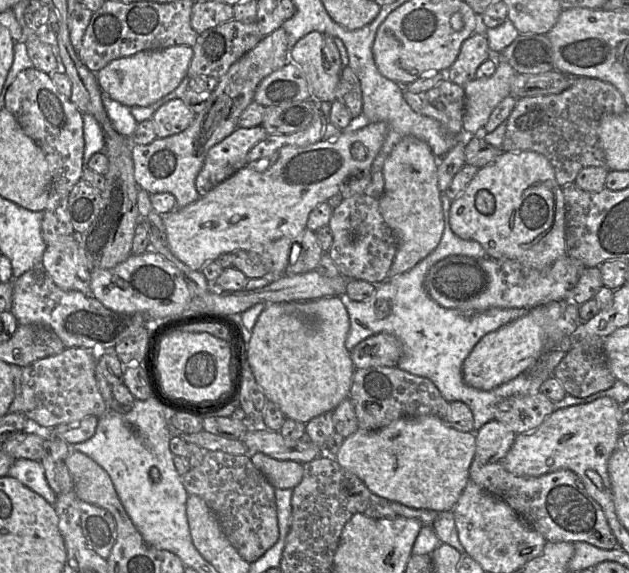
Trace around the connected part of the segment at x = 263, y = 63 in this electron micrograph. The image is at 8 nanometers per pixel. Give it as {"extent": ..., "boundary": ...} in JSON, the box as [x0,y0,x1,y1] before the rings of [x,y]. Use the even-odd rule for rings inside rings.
{"extent":[132,27,290,209],"boundary":[[[280,27],[265,36],[252,50],[235,62],[219,79],[205,109],[198,113],[193,123],[183,132],[165,138],[156,138],[152,143],[136,144],[132,148],[134,178],[138,188],[149,194],[170,193],[176,199],[176,209],[196,202],[200,196],[195,180],[204,164],[210,148],[224,140],[238,128],[243,111],[254,101],[259,83],[271,73],[290,61],[288,36]]]}

